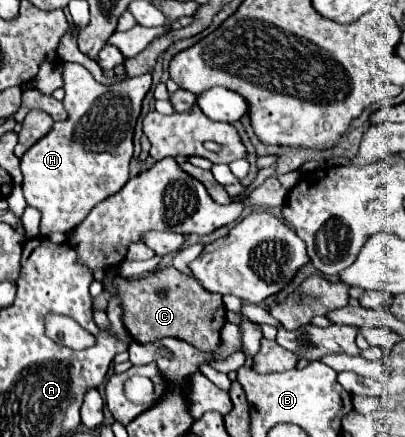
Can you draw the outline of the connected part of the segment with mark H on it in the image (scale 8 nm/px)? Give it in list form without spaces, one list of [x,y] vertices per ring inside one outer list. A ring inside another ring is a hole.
[[[65,63],[63,81],[63,107],[69,113],[69,117],[65,121],[57,121],[53,129],[21,157],[21,187],[25,201],[27,205],[43,213],[39,229],[41,237],[49,237],[51,233],[71,233],[99,201],[117,193],[129,181],[129,163],[133,159],[133,131],[141,113],[141,101],[152,86],[152,75],[146,73],[136,77],[125,77],[123,81],[117,81],[113,85],[103,85],[95,81],[83,65]]]

